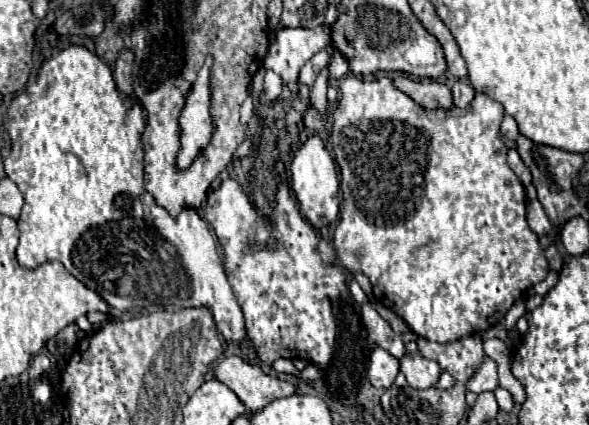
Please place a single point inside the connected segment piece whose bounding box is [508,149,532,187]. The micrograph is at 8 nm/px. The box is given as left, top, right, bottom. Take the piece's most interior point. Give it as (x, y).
(514, 161)

